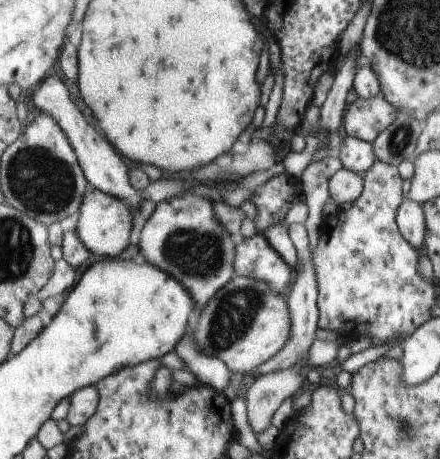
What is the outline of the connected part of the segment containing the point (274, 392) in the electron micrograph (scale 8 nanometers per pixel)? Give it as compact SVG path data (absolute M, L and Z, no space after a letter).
M287 367L284 370L276 370L276 372L270 372L270 374L264 374L264 376L258 376L255 380L249 383L249 386L245 389L245 397L247 403L247 416L249 418L249 426L253 430L255 435L262 434L264 430L268 430L272 424L272 416L274 412L282 406L282 402L287 398L292 398L305 378L304 370L294 371Z

